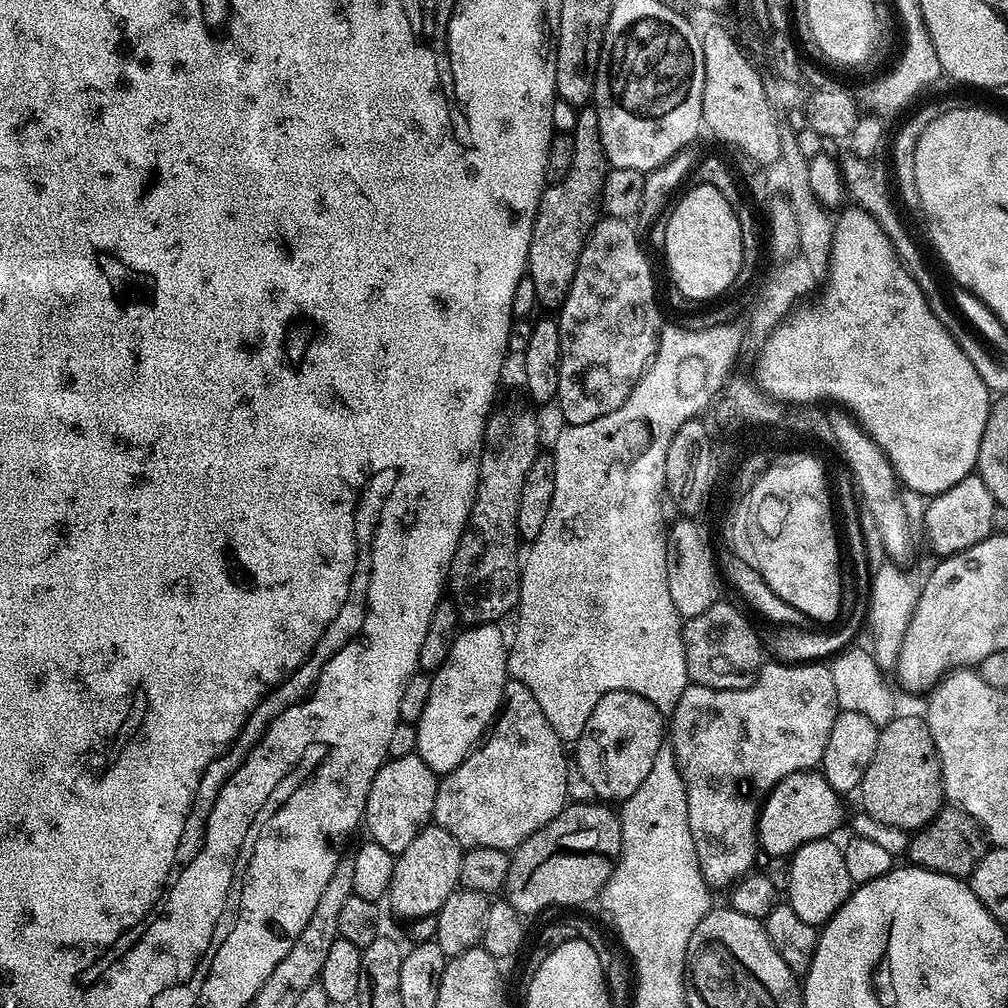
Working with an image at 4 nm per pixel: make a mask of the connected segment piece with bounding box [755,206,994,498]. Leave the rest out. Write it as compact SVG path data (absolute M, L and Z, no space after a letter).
M855 206L846 208L839 213L841 216L836 216L834 220L832 253L829 254L826 271L828 281L824 284L824 293L805 308L793 307L776 328L765 337L758 352L760 357L756 360L757 381L755 380L755 383L760 392L767 394L776 402L785 400L788 404L812 406L817 403L815 400L833 400L836 403L833 405L851 414L856 423L867 432L868 437L882 449L888 461L892 463L892 469L896 472L901 485L905 489L920 493L925 498L931 498L937 496L939 492L950 490L950 486L962 482L962 478L973 475L978 458L978 446L982 440L982 430L985 429L986 418L994 400L985 382L979 378L978 371L974 370L973 363L958 348L958 343L954 342L954 338L947 332L946 327L942 326L931 313L923 290L916 285L914 277L911 277L901 266L900 257L897 256L882 226L878 226L878 222L869 212L863 212Z

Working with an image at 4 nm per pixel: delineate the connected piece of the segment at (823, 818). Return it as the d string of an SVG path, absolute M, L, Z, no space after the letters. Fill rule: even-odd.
M809 770L806 772L795 772L786 778L782 778L772 791L768 793L764 803L760 805L760 821L756 823L758 833L758 844L765 857L774 856L791 857L806 842L822 840L833 835L832 831L840 824L840 819L844 816L844 808L840 805L841 793L830 786L830 782L824 777L820 770Z

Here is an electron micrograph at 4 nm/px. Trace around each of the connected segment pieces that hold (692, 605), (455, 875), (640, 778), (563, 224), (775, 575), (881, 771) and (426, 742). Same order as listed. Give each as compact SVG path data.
M680 518L676 525L669 527L666 532L668 549L666 550L666 578L670 588L670 598L674 600L674 606L682 618L702 614L704 610L714 606L721 599L720 584L722 586L722 572L718 567L717 557L714 555L714 548L708 545L702 529L696 525L697 521L692 518Z
M439 826L423 828L418 834L418 838L414 838L414 842L410 842L410 846L406 846L406 850L402 850L396 856L394 874L386 897L387 903L392 903L393 910L398 915L405 916L405 921L408 922L418 920L422 916L435 916L437 910L442 906L442 902L446 902L446 898L450 898L450 894L456 891L460 883L461 855L460 844L446 829Z
M626 690L607 692L598 706L594 706L594 714L590 714L586 730L575 737L574 764L601 801L623 802L638 790L638 786L642 786L642 782L646 782L648 776L653 775L665 740L665 717L651 702Z
M585 106L575 115L576 129L570 132L574 138L574 162L570 162L566 178L557 184L548 184L540 195L530 238L526 274L534 278L536 303L541 309L559 310L563 306L564 299L570 294L584 244L602 216L600 191L610 165L600 141L598 114L595 107Z
M814 456L811 460L799 460L799 462L790 462L785 468L776 468L768 471L768 476L760 479L759 486L754 486L751 492L752 500L747 502L739 502L735 505L736 510L731 513L731 518L736 521L736 539L733 540L733 546L736 549L736 556L743 562L754 566L754 570L758 570L758 574L762 574L762 582L766 582L766 586L770 586L770 590L774 590L774 594L778 594L778 598L782 598L782 602L790 602L790 606L794 606L794 610L802 610L802 614L808 616L809 621L818 623L820 626L828 626L832 619L840 612L840 595L843 594L844 588L840 585L840 554L842 558L842 544L838 539L836 541L836 524L832 521L832 498L833 493L828 493L828 476L824 473L821 461Z
M898 714L879 729L877 746L858 787L859 807L870 818L886 826L909 830L926 827L945 803L944 783L940 777L940 759L927 719Z
M499 623L474 624L457 631L454 646L450 646L450 658L446 658L446 662L442 662L442 666L437 672L431 673L432 685L430 686L430 698L426 698L426 710L422 710L422 718L414 726L414 732L416 732L416 748L414 748L414 752L415 755L422 758L422 762L426 762L426 766L430 766L430 770L434 770L438 774L453 772L470 755L473 748L480 743L482 737L487 733L492 721L496 719L497 712L502 707L504 684L510 677L508 674L509 645L506 643L506 636L504 640L504 632L500 627L501 625Z

